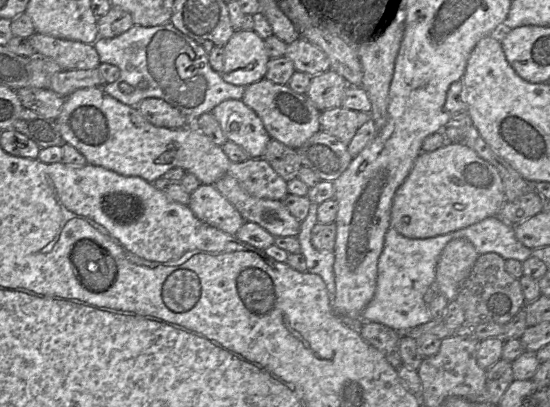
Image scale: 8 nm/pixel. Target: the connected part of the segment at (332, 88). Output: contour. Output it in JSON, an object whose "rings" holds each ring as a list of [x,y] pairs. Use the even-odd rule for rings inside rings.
{"rings":[[[332,69],[312,76],[306,93],[319,111],[340,107],[347,81]]]}

